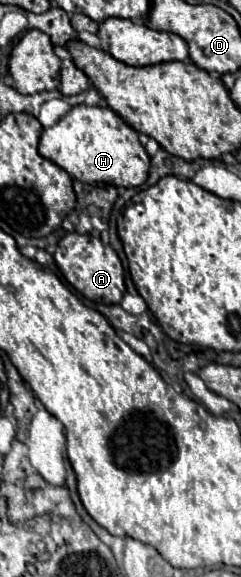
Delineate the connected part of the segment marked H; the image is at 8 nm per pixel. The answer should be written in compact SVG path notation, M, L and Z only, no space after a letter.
M76 105L72 107L64 119L60 119L54 127L48 127L42 131L38 151L42 157L50 159L58 167L62 167L70 177L82 181L82 183L112 183L114 187L140 187L148 179L150 169L150 157L142 143L138 141L138 133L124 123L124 119L108 109L108 107L88 107L88 105Z

